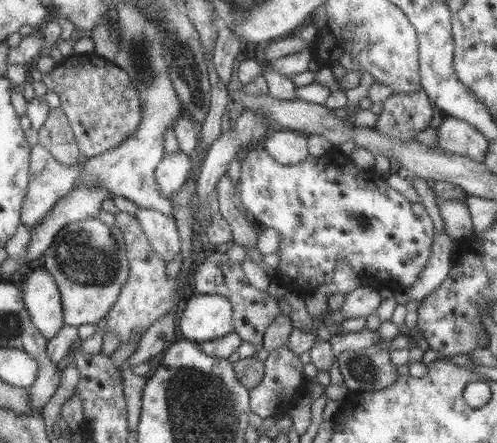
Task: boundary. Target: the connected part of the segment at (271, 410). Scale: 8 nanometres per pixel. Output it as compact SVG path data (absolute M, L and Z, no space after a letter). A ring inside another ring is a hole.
M287 346L276 348L270 352L264 363L262 381L254 389L249 390L251 410L262 419L270 416L286 416L296 403L296 399L308 388L308 381L304 376L304 364L300 362L300 356L290 352Z

